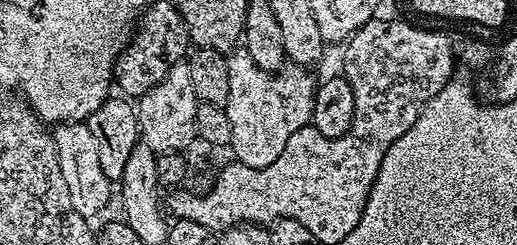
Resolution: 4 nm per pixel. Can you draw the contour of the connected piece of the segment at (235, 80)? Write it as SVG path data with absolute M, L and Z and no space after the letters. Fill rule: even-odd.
M237 49L228 55L228 68L230 69L230 97L226 97L224 112L230 117L230 151L233 151L235 162L262 169L272 162L278 161L282 149L286 149L286 141L298 129L309 126L312 121L312 110L316 101L317 80L312 80L312 71L299 65L288 65L273 73L258 69L258 65L248 56L247 51Z

